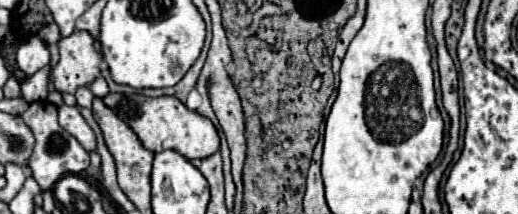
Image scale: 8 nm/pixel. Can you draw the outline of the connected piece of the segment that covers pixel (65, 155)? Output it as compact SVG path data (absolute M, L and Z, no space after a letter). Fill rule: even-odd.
M35 101L21 115L21 119L27 123L27 127L33 131L33 137L35 137L35 147L33 147L31 157L29 157L29 169L31 169L31 177L39 183L41 193L51 189L63 175L81 173L89 167L89 153L81 147L81 143L75 137L71 137L57 123L57 107L53 103Z

